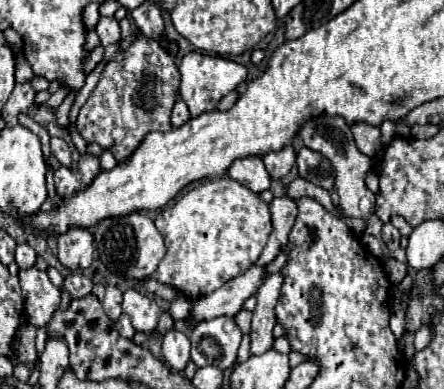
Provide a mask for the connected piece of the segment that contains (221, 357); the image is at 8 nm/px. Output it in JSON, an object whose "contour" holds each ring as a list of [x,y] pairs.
{"contour":[[[218,316],[204,320],[190,332],[192,362],[196,366],[216,366],[228,370],[236,364],[236,350],[240,346],[242,332],[234,318]]]}

